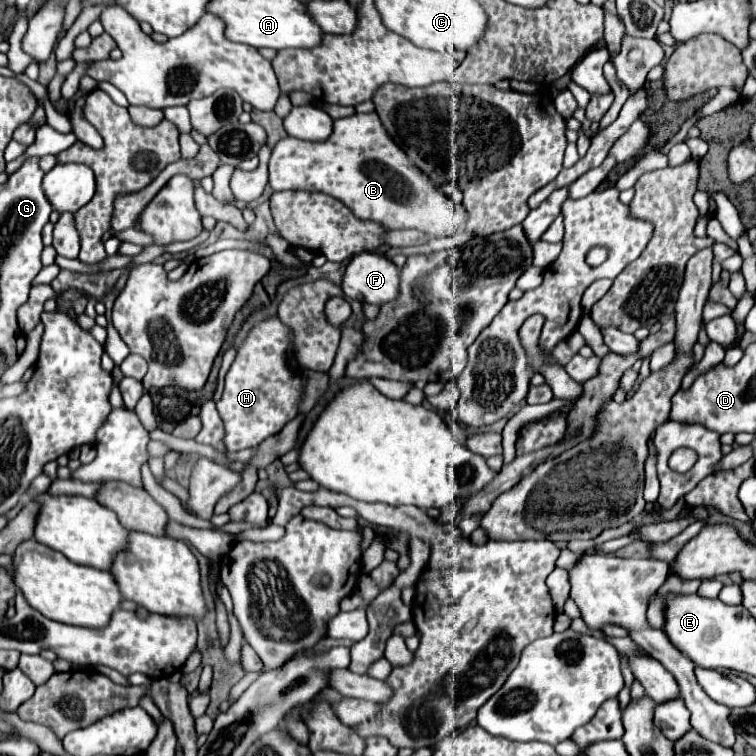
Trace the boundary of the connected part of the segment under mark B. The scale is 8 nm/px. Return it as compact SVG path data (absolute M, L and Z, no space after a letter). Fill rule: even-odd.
M375 112L335 120L333 134L325 142L305 142L293 136L279 140L269 158L269 186L275 192L325 192L345 202L357 218L381 222L389 230L417 228L431 236L453 236L467 218L465 208L455 206L443 190L437 190L387 136Z

